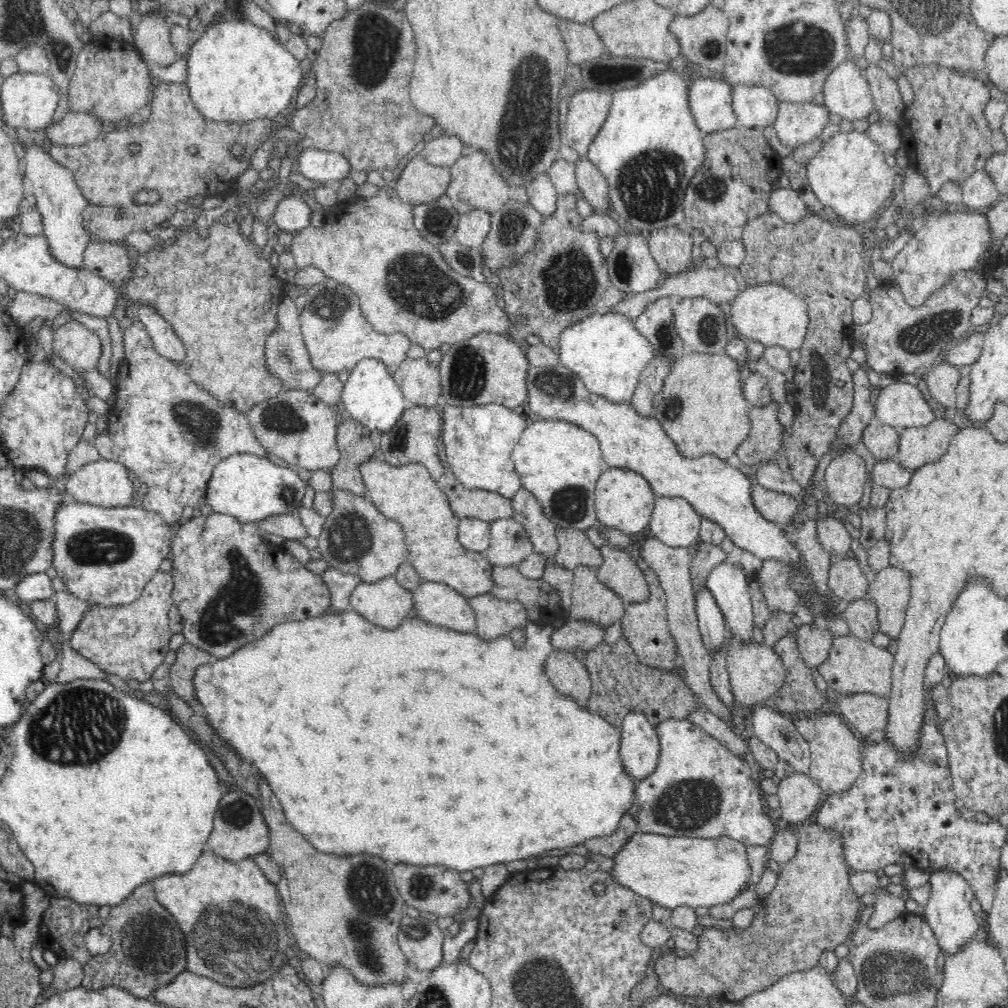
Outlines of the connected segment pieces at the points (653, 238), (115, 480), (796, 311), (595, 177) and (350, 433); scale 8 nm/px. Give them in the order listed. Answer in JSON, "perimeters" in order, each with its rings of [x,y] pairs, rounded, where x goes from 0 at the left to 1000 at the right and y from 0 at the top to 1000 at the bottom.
{"perimeters":[[[[671,224],[659,225],[642,233],[645,253],[652,259],[658,276],[673,273],[688,260],[688,239]]],[[[100,455],[81,462],[63,476],[66,488],[77,498],[117,504],[131,502],[132,479],[117,458]]],[[[768,280],[741,284],[724,303],[724,317],[733,333],[752,337],[759,344],[793,347],[802,329],[800,299]]],[[[575,156],[570,162],[573,191],[588,205],[588,211],[605,212],[604,185],[601,175],[583,158]]],[[[349,415],[335,419],[333,441],[338,449],[338,456],[327,466],[330,483],[353,493],[363,493],[357,462],[371,454],[372,450],[376,451],[367,436],[367,427]]]]}

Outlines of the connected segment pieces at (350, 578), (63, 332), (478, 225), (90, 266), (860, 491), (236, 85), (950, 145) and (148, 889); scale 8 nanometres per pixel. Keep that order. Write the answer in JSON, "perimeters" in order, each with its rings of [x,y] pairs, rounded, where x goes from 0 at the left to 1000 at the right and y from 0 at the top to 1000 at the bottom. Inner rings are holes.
{"perimeters":[[[[331,563],[323,564],[319,570],[321,578],[325,581],[328,588],[327,601],[335,606],[345,605],[349,587],[355,579],[360,577],[357,571],[347,568],[340,568]]],[[[67,317],[53,328],[52,347],[77,369],[93,366],[101,351],[101,337],[80,319]]],[[[480,207],[458,211],[448,237],[458,244],[474,247],[486,230],[486,214]]],[[[92,236],[85,244],[82,260],[87,269],[114,283],[127,278],[131,272],[130,256],[123,241],[103,240]]],[[[846,446],[827,452],[819,464],[818,485],[823,499],[847,505],[857,492],[861,468],[859,458]]],[[[228,19],[210,24],[192,34],[187,50],[187,77],[185,83],[196,110],[206,119],[217,122],[247,122],[248,119],[280,120],[292,91],[296,90],[301,71],[298,61],[288,54],[272,33],[246,20]]],[[[910,64],[904,67],[901,75],[907,95],[891,122],[893,137],[904,165],[915,172],[921,182],[922,192],[927,195],[938,181],[953,183],[963,173],[975,169],[980,157],[987,152],[983,144],[984,130],[982,135],[972,132],[965,118],[965,115],[972,117],[976,113],[978,103],[984,95],[971,74],[968,79],[952,73],[940,73],[940,69],[930,64]]],[[[147,875],[137,879],[127,891],[119,897],[111,898],[111,901],[109,898],[79,897],[69,890],[58,890],[52,887],[50,899],[42,907],[39,927],[41,936],[47,942],[58,946],[60,940],[63,948],[75,952],[82,959],[83,970],[80,978],[87,983],[112,978],[133,989],[151,991],[157,978],[171,974],[175,968],[186,963],[186,948],[181,940],[181,937],[185,935],[183,925],[179,923],[175,911],[157,896],[153,880]],[[89,921],[109,923],[112,938],[108,944],[103,947],[91,947],[91,944],[85,941],[83,931]]]]}

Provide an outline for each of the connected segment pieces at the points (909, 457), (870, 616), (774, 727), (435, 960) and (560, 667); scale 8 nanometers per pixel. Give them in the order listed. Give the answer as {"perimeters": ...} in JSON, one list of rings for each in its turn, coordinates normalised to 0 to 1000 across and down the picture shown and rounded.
{"perimeters":[[[[928,416],[923,421],[892,427],[893,460],[904,468],[931,457],[940,447],[940,440],[951,428],[940,416]]],[[[860,591],[838,599],[836,612],[841,618],[843,629],[863,636],[873,626],[871,602]]],[[[752,699],[747,702],[746,720],[752,733],[766,742],[772,752],[780,754],[790,767],[804,764],[803,736],[792,727],[785,711],[766,701]]],[[[422,908],[413,911],[399,911],[399,921],[397,927],[394,927],[395,936],[405,954],[421,965],[431,963],[434,959],[439,957],[439,934],[442,926],[437,923],[433,914],[425,914]]],[[[550,645],[542,653],[542,669],[554,687],[571,692],[577,701],[582,700],[587,690],[585,669],[573,647]]]]}

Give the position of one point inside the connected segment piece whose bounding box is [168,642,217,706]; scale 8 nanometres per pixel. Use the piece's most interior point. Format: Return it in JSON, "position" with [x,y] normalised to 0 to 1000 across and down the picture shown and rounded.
{"position":[188,652]}

